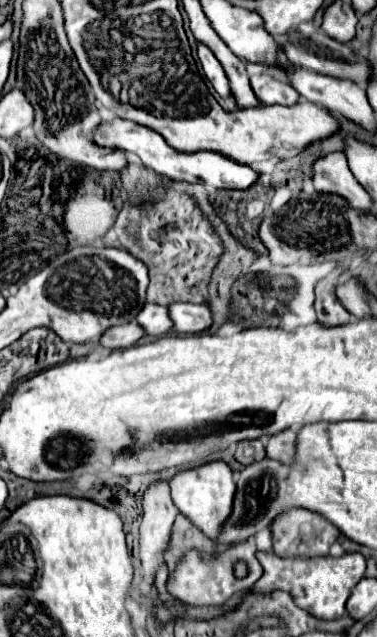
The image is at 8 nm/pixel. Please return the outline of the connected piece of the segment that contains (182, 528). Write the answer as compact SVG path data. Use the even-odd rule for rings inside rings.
M179 514L173 522L169 548L163 552L167 558L169 570L175 568L181 554L185 554L185 550L189 550L189 548L199 548L203 554L209 554L213 548L213 542L197 526L193 526L193 522L187 516Z

